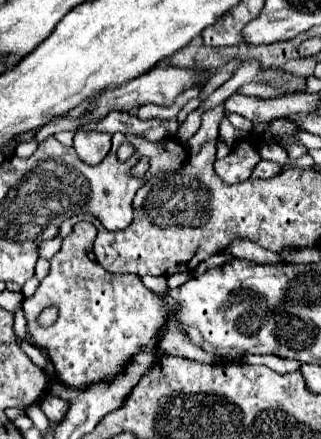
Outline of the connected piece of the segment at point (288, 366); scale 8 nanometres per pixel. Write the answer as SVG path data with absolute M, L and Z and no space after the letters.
M248 356L246 358L248 364L262 364L262 366L268 366L280 374L290 374L294 370L300 370L300 362L296 360L284 360L280 356Z

